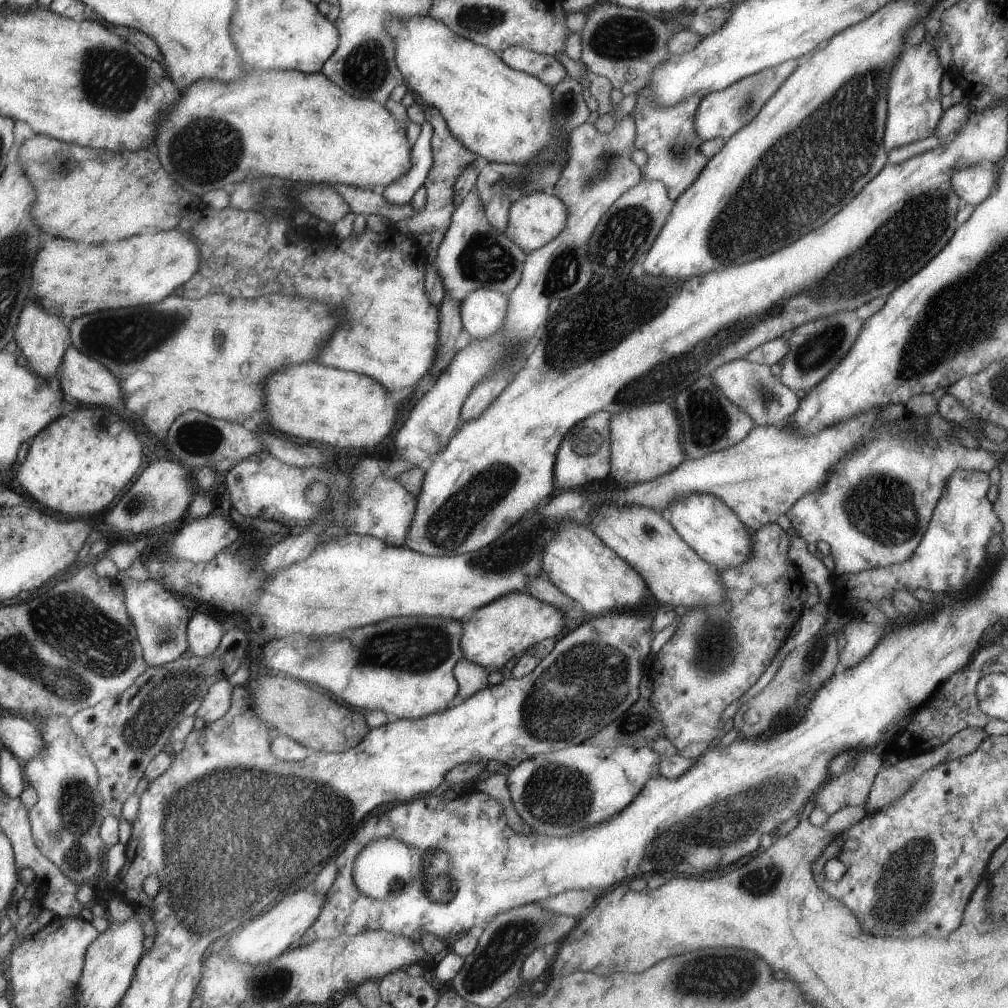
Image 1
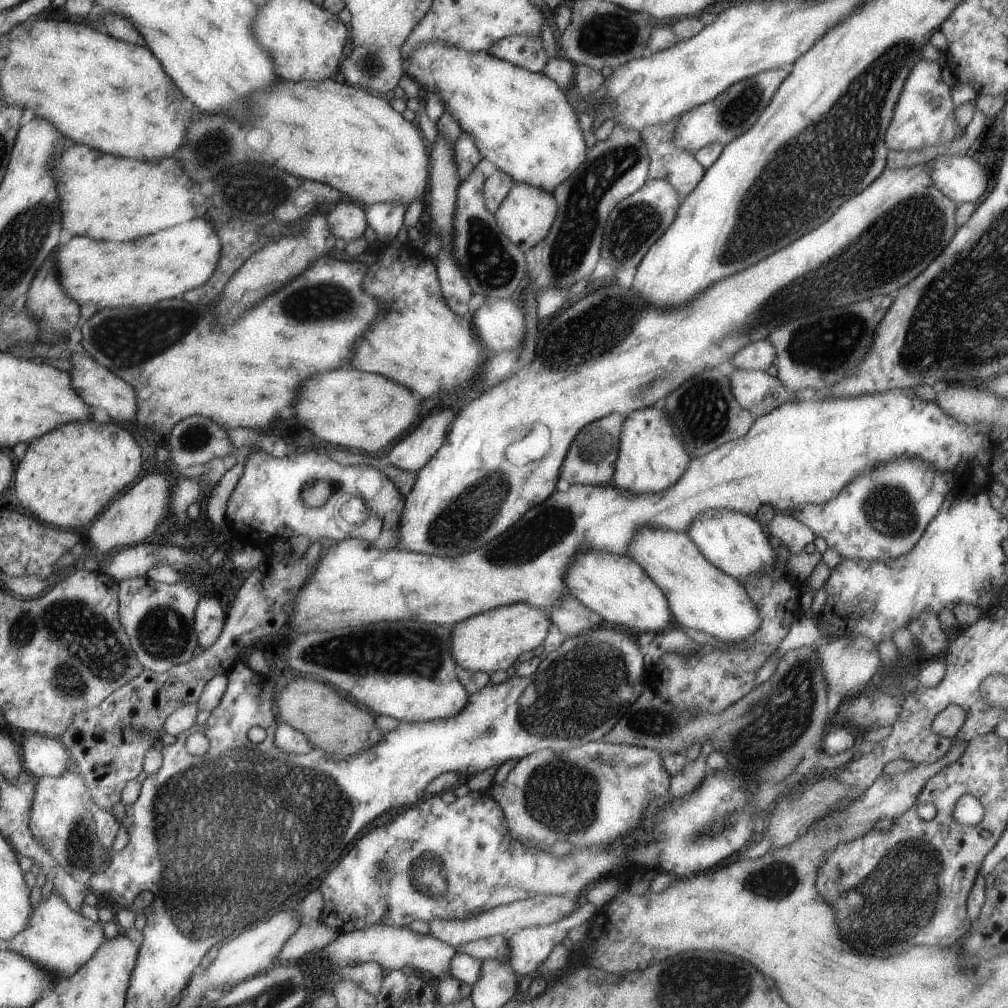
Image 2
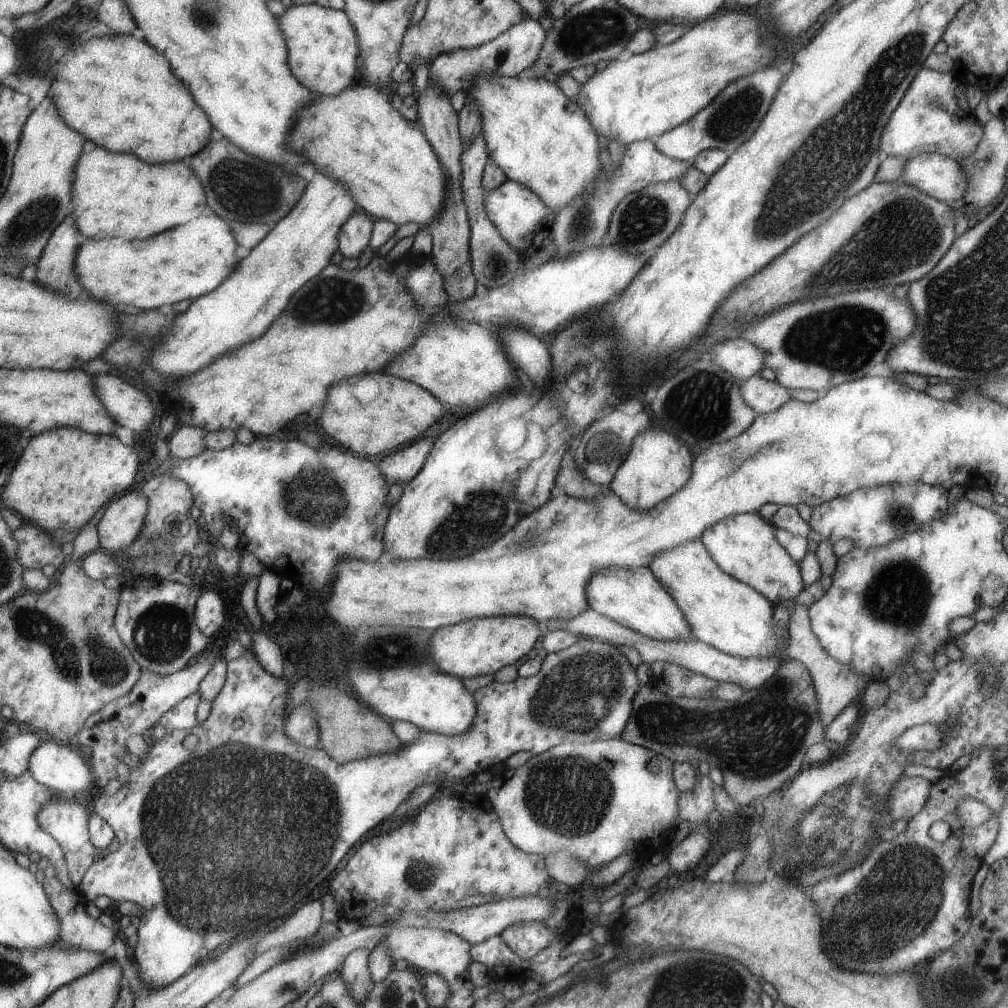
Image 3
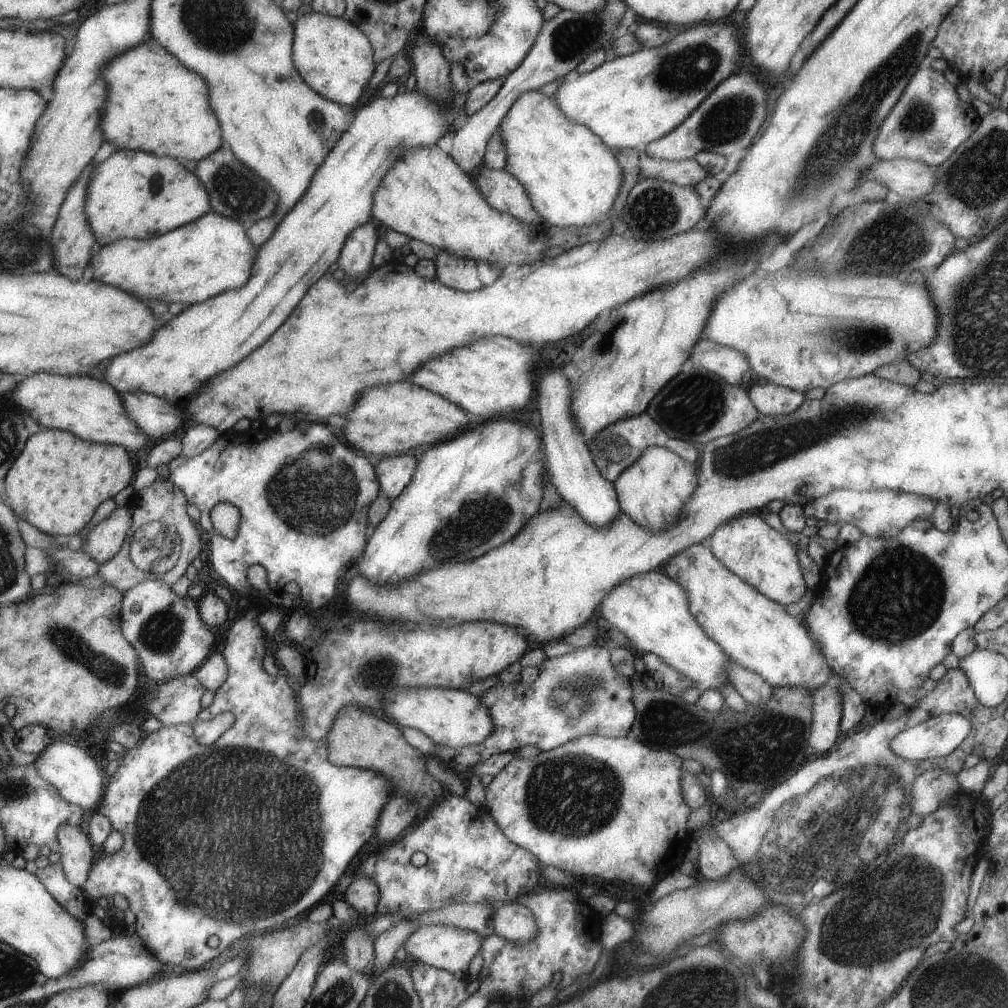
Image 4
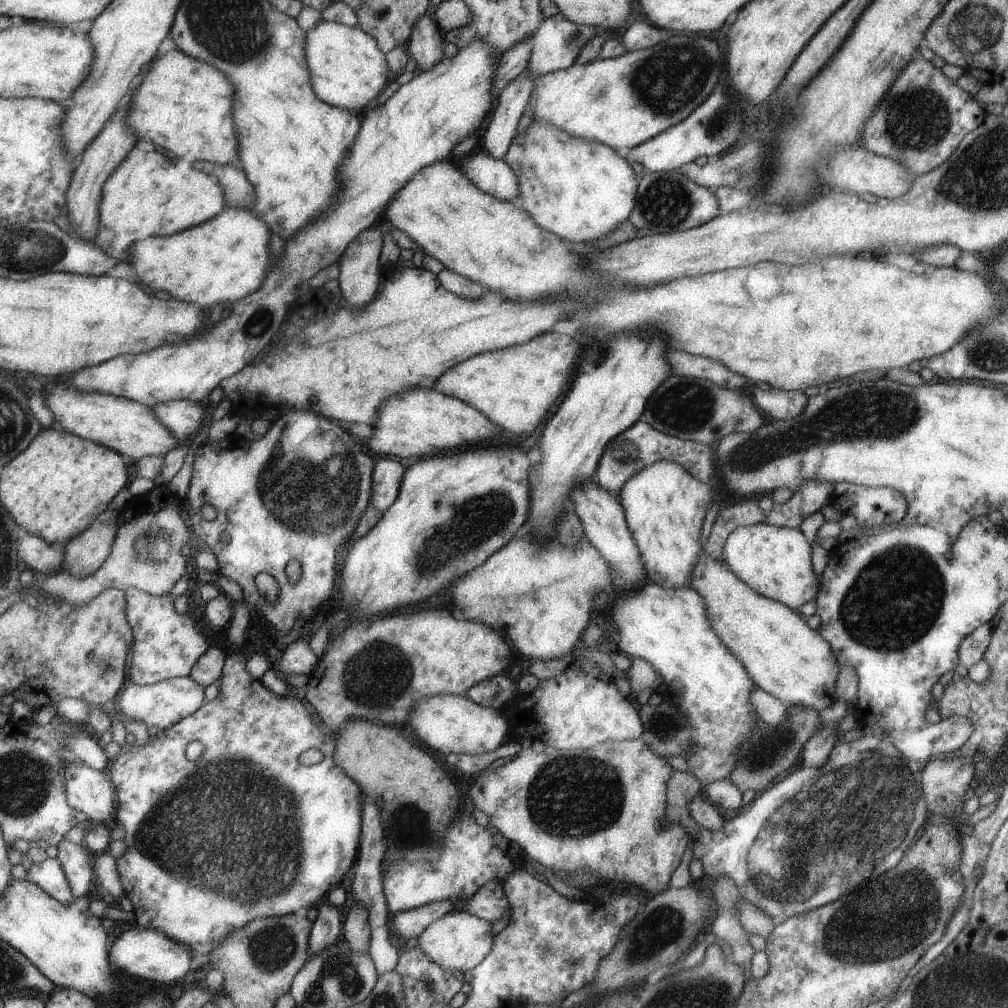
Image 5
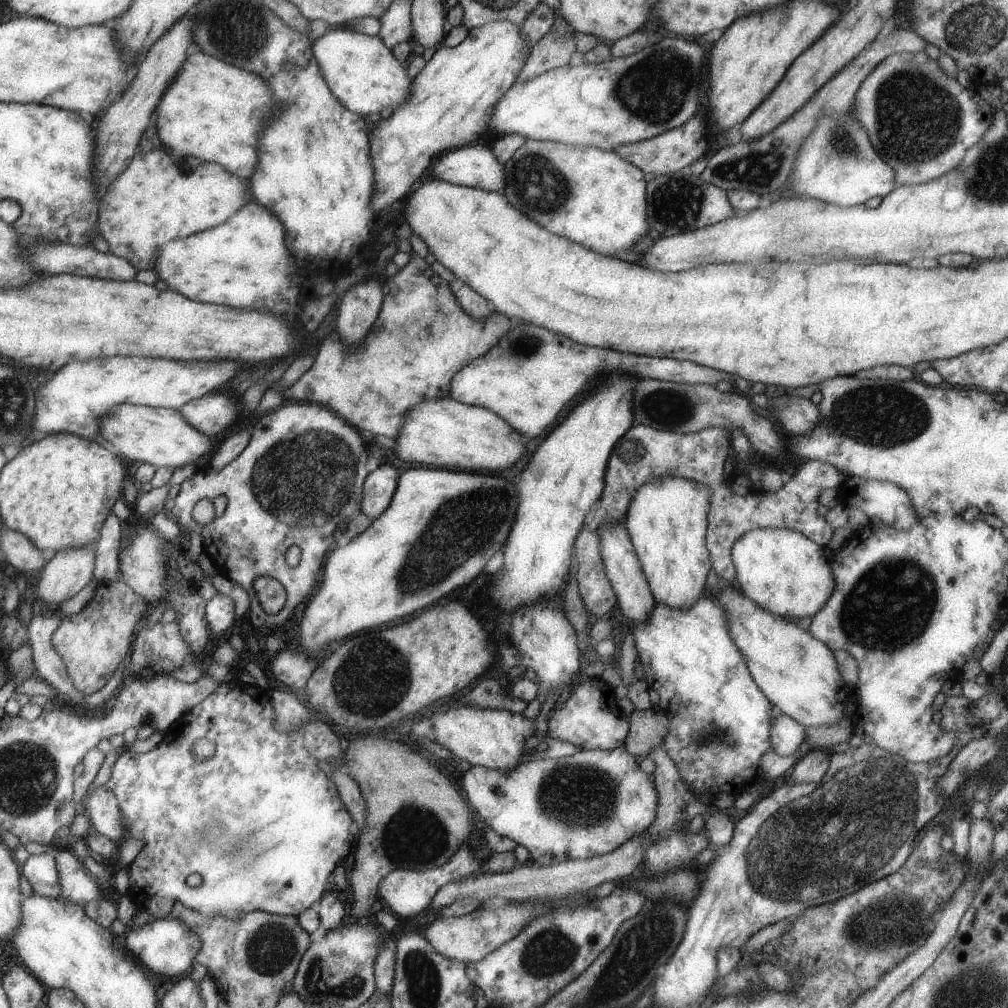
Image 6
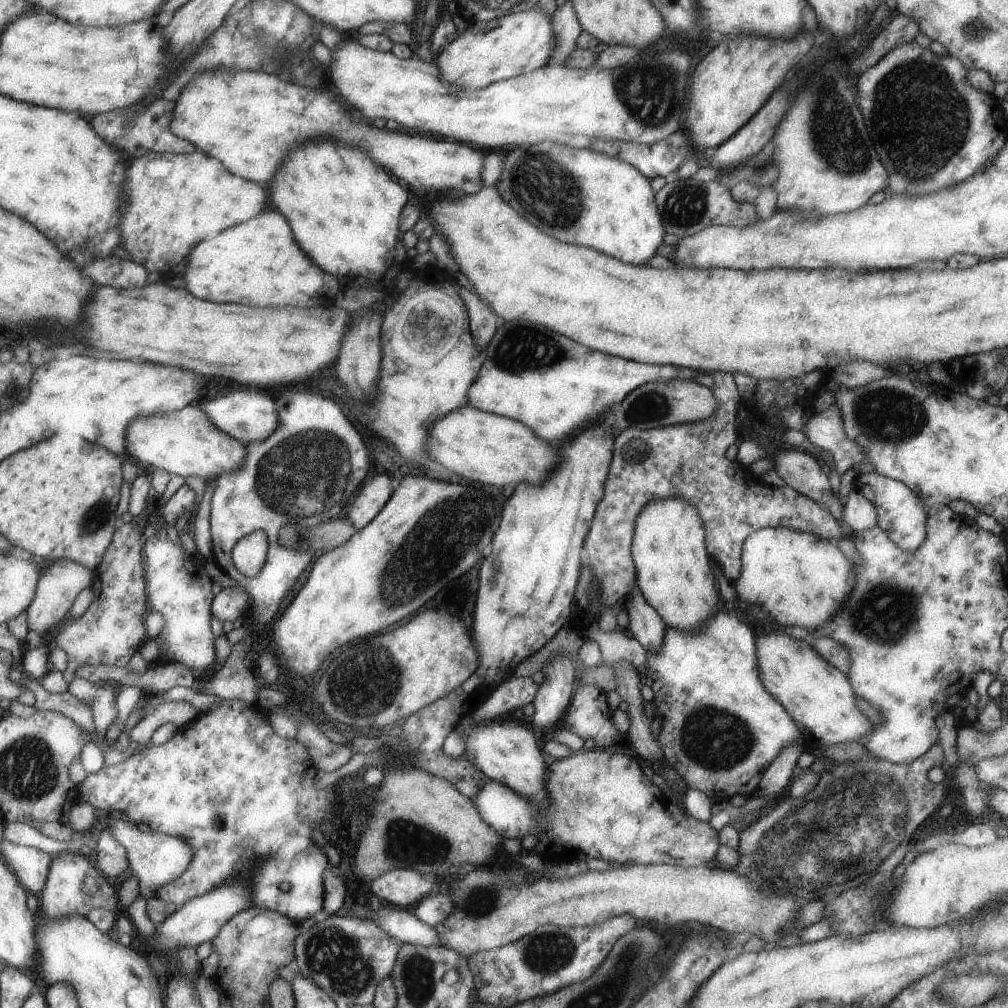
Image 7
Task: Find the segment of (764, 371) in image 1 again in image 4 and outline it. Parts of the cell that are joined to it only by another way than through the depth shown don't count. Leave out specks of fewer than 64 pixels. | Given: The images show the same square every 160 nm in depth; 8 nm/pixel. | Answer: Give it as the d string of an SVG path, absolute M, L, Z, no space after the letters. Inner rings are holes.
M772 383L753 384L748 391L751 404L761 415L781 416L793 412L803 402L802 392Z

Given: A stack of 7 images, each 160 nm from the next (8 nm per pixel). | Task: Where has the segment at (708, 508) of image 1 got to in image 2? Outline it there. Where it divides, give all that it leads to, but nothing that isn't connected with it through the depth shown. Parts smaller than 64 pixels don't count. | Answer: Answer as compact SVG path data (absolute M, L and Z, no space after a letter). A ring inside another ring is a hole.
M705 510L691 522L686 534L710 564L735 580L775 570L777 558L770 543L773 539L763 531L755 518L747 514L731 510Z

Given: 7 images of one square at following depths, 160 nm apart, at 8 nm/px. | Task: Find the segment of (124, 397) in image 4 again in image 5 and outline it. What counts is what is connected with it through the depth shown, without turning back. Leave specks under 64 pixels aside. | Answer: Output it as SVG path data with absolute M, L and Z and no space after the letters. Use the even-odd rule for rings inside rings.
M181 399L155 403L151 412L157 422L164 426L169 434L183 438L195 434L201 427L203 410L199 403Z

